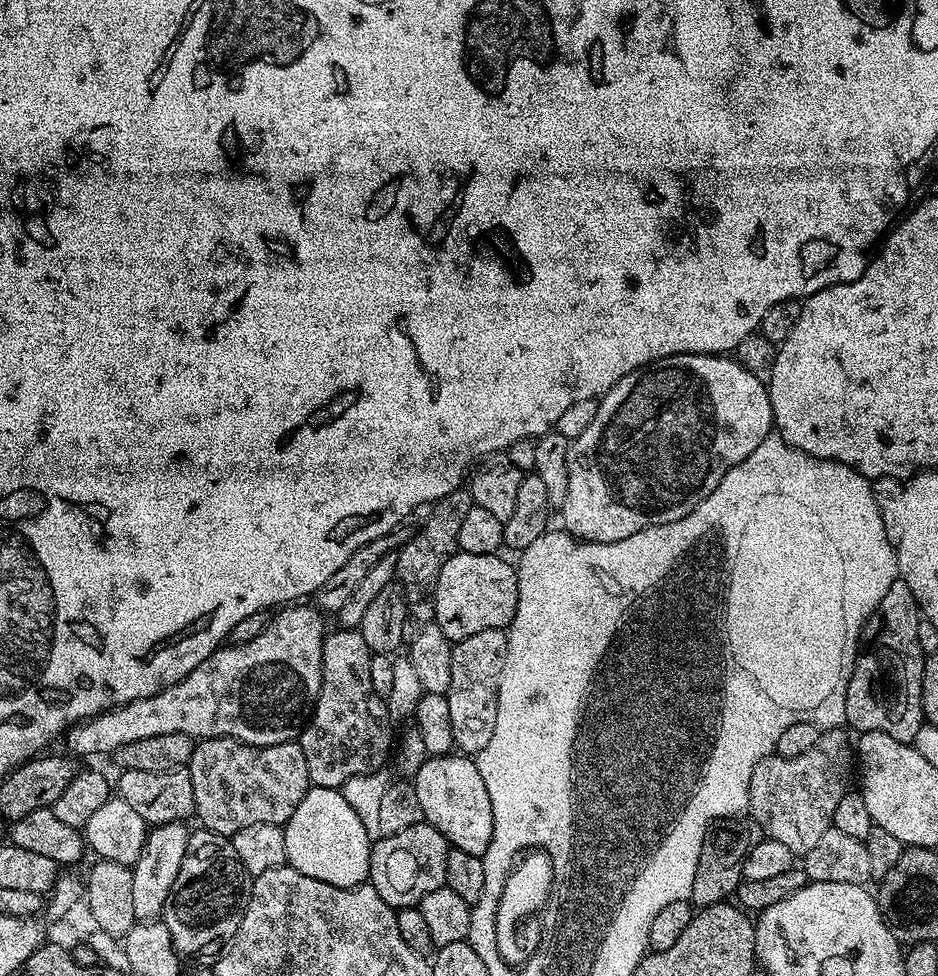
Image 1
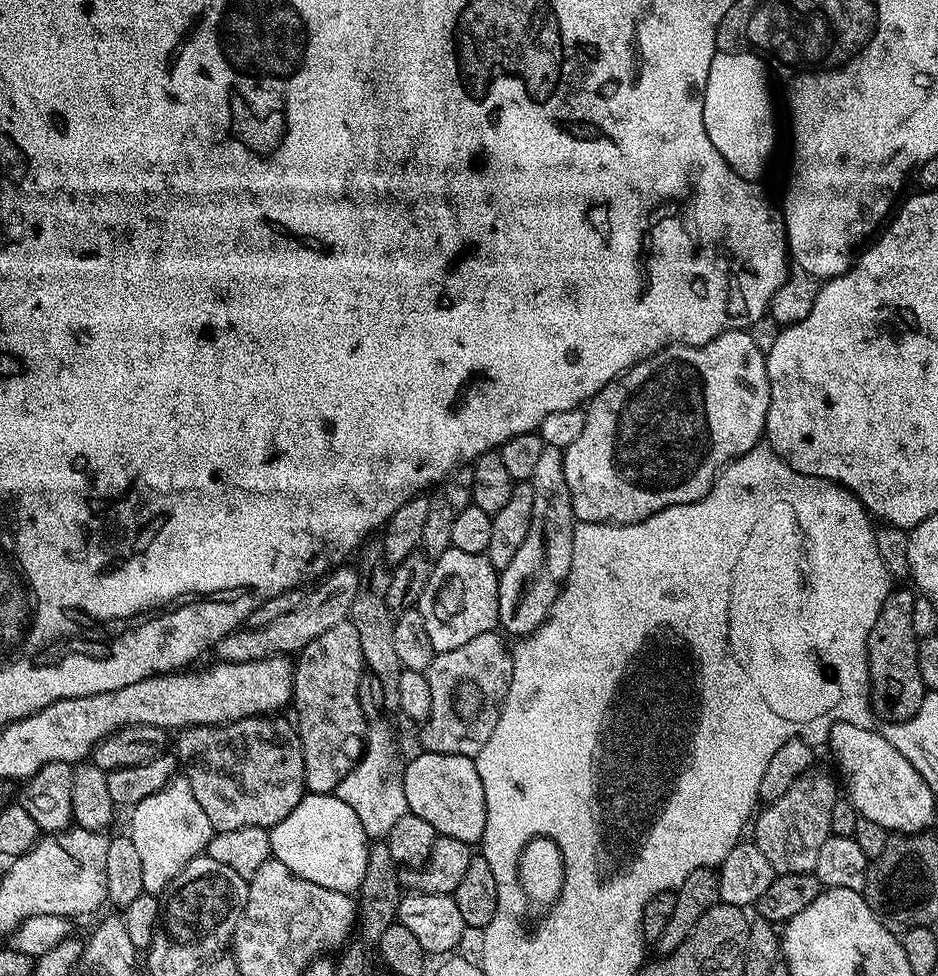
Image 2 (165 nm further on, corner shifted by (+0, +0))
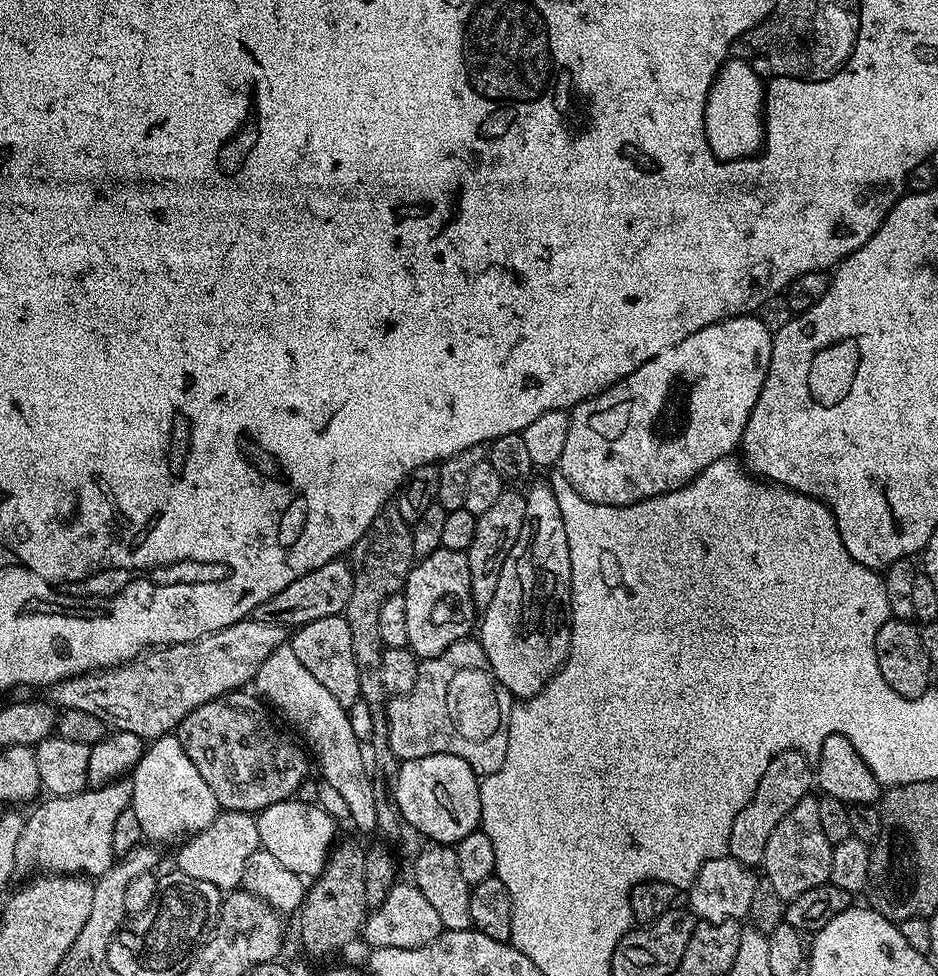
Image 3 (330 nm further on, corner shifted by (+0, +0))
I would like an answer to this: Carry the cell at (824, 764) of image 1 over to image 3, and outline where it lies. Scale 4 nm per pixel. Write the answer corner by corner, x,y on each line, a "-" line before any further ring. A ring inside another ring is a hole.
809,794
774,826
774,834
770,834
770,842
766,842
766,854
762,865
763,875
774,886
774,891
785,902
798,898
798,894
806,894
806,890
814,890
830,881
830,858
833,844
828,841
822,831
820,815
818,815
818,799

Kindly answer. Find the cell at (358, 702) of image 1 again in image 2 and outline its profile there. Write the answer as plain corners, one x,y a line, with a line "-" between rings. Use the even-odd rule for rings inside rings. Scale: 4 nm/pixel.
351,619
338,622
310,646
301,650
292,670
292,698
304,751
304,787
309,793
335,793
338,782
364,755
364,741
369,721
358,706
358,682
365,671
358,629

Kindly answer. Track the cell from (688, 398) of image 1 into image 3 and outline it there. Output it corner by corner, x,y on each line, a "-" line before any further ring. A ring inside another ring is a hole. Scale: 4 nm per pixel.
756,314
735,316
729,320
711,324
698,330
698,334
690,334
690,338
678,342
678,346
670,346
670,350
662,350
658,358
650,358
650,362
638,366
634,374
622,378
605,392
600,392
596,396
591,396
589,400
577,404
571,409
568,418
570,430
566,434
566,447
562,450
562,458
558,465
559,475
564,476
566,482
570,482
570,486
574,486
578,494
582,494
582,498
610,506
637,504
686,486
699,472
706,470
710,462
718,462
723,456
732,456
739,449
740,439
746,430
746,422
754,410
754,402
758,402
758,394
762,394
762,386
766,382
766,374
772,357
772,337
773,333
768,331
767,326

